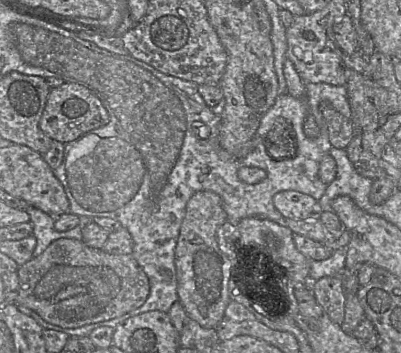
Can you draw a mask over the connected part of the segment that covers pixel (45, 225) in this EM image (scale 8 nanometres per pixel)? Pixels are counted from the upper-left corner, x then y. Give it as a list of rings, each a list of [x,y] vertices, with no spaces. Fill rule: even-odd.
[[[30,206],[24,207],[33,225],[33,236],[36,238],[36,246],[33,256],[37,257],[55,240],[60,238],[70,238],[82,240],[82,229],[91,222],[89,217],[80,217],[78,225],[68,231],[59,232],[54,228],[55,217]]]

